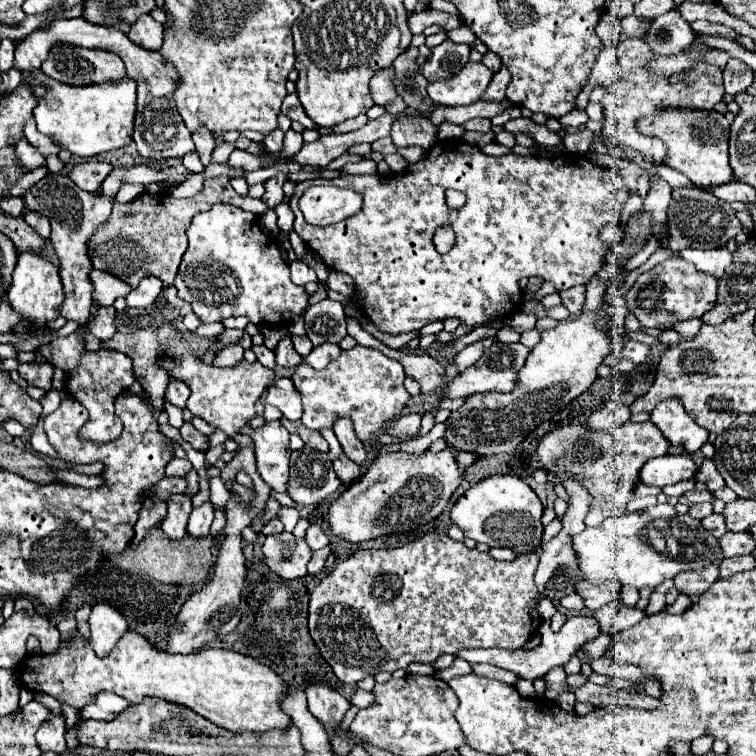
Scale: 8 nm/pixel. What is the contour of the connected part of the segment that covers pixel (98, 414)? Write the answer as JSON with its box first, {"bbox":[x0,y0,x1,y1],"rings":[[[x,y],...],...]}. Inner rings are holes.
{"bbox":[67,351,133,443],"rings":[[[101,351],[101,353],[85,353],[81,359],[81,365],[77,371],[73,371],[67,377],[67,389],[69,393],[81,401],[89,413],[89,420],[81,428],[79,434],[85,441],[95,443],[109,443],[118,439],[123,431],[123,423],[113,413],[113,399],[119,393],[119,389],[129,387],[133,383],[133,361],[119,351]]]}

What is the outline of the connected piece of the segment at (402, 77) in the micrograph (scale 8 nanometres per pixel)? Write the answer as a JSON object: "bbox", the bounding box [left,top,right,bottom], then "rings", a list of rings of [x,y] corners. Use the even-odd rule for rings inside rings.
{"bbox":[393,47,435,115],"rings":[[[409,47],[409,51],[405,51],[405,55],[399,55],[393,63],[393,87],[397,91],[397,95],[405,101],[405,105],[409,109],[421,111],[423,115],[433,113],[435,103],[429,99],[427,95],[427,81],[423,77],[423,73],[419,71],[417,65],[417,49]]]}

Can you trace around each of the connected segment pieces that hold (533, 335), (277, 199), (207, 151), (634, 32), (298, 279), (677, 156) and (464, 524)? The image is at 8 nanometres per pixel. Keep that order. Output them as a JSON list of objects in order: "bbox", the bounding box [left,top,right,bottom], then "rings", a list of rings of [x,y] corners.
[{"bbox":[521,327,541,349],"rings":[[[533,327],[533,329],[529,329],[529,331],[525,331],[525,333],[521,335],[521,343],[527,345],[529,349],[533,349],[533,347],[539,343],[539,339],[541,339],[541,331],[539,331],[537,327]]]},{"bbox":[261,173,287,209],"rings":[[[279,173],[271,179],[265,181],[265,195],[261,197],[261,201],[265,201],[271,209],[277,207],[281,201],[283,201],[283,183],[287,181],[287,175],[285,173]]]},{"bbox":[193,125,215,165],"rings":[[[201,125],[201,127],[193,133],[193,141],[195,141],[195,149],[197,149],[199,157],[201,157],[201,163],[203,163],[203,165],[209,165],[211,153],[213,153],[213,149],[215,149],[213,133]]]},{"bbox":[623,15,643,37],"rings":[[[635,15],[625,17],[625,21],[623,21],[623,35],[625,35],[625,37],[641,37],[641,35],[643,35],[643,31],[641,31],[641,21],[639,21]]]},{"bbox":[291,261,317,285],"rings":[[[293,261],[293,263],[291,263],[291,281],[293,281],[295,285],[307,285],[309,281],[317,281],[317,275],[315,275],[315,271],[313,271],[309,265],[305,265],[303,261]]]},{"bbox":[639,109,735,189],"rings":[[[673,109],[661,115],[655,115],[653,119],[641,119],[639,131],[645,135],[663,139],[669,149],[665,157],[665,165],[687,175],[691,183],[705,187],[705,189],[713,189],[729,181],[735,181],[733,169],[729,167],[729,153],[727,153],[729,121],[725,119],[725,115],[717,111],[677,111]]]},{"bbox":[451,475,543,555],"rings":[[[493,475],[473,485],[459,497],[459,501],[451,509],[451,521],[457,527],[461,527],[465,537],[477,543],[485,543],[489,547],[507,547],[507,549],[513,549],[517,555],[523,555],[523,553],[533,553],[541,547],[541,539],[543,539],[541,513],[543,513],[543,505],[539,497],[533,493],[533,489],[523,479],[515,475]]]}]

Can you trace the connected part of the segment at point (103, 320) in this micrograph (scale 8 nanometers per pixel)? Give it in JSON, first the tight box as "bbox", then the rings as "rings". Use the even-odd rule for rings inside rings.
{"bbox":[91,307,117,341],"rings":[[[101,307],[99,309],[99,315],[97,319],[93,321],[93,327],[91,327],[91,333],[103,341],[109,341],[115,333],[117,333],[117,327],[115,327],[115,317],[117,317],[117,311],[115,307]]]}

